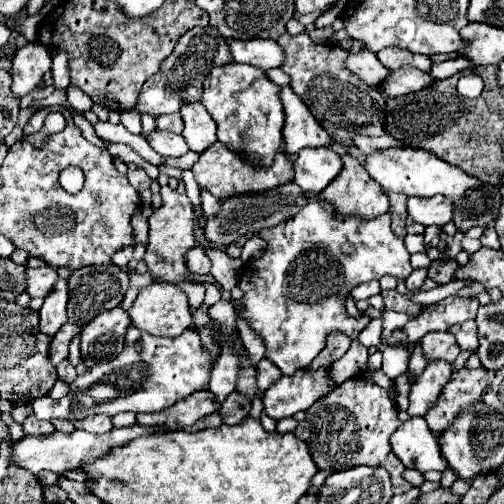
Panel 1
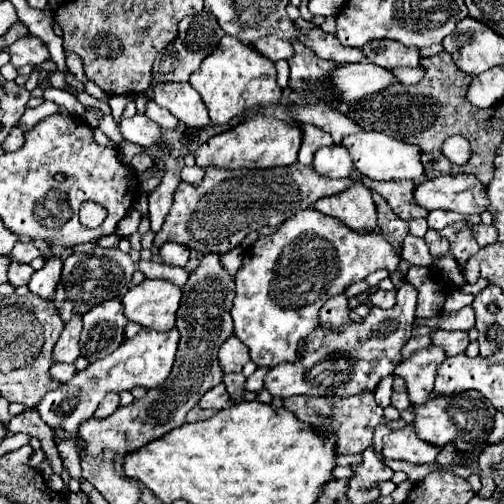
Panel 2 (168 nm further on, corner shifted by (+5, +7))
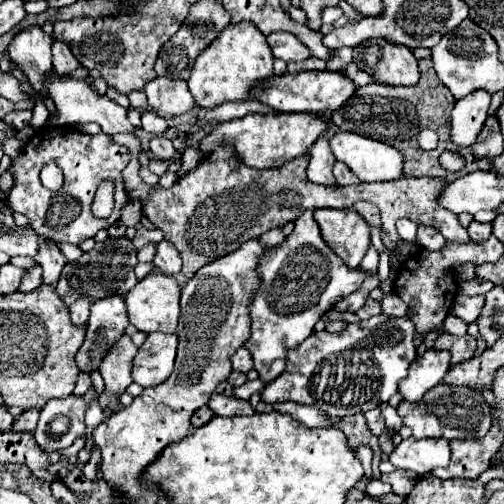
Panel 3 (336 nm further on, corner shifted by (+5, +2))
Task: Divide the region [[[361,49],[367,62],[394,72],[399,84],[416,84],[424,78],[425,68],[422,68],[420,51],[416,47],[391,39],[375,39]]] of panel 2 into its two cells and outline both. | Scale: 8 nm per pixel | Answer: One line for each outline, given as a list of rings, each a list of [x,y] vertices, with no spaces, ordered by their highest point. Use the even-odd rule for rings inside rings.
[[[375,39],[361,49],[367,62],[389,70],[396,67],[419,67],[421,64],[418,48],[402,45],[395,40]]]
[[[422,64],[419,67],[396,67],[391,69],[399,80],[399,84],[410,85],[420,82],[425,75],[425,68],[422,68]]]

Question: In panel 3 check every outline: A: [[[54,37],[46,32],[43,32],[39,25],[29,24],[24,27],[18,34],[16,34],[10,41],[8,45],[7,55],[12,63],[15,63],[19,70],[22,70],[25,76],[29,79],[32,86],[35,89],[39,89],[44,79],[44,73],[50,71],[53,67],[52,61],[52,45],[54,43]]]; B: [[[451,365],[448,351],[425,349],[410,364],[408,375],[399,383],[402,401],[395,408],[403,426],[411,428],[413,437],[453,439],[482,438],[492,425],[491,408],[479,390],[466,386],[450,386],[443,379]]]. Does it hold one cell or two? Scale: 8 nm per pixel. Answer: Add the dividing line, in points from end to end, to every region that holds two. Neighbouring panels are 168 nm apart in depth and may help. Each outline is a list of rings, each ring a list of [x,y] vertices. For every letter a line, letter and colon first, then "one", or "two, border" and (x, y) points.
A: one
B: two, border (442, 383), (434, 385), (415, 401), (410, 401), (407, 398), (403, 399)

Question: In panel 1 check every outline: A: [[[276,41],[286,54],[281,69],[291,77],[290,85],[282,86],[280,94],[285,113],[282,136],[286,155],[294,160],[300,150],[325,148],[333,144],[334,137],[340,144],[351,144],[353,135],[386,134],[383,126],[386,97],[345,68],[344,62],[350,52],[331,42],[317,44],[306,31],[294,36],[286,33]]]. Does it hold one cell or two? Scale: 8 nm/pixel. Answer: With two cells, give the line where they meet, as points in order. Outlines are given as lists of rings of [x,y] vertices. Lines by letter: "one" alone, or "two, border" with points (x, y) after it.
A: two, border (290, 84), (290, 88), (300, 98), (316, 121), (329, 134), (334, 136)

